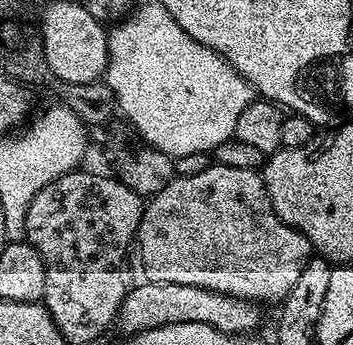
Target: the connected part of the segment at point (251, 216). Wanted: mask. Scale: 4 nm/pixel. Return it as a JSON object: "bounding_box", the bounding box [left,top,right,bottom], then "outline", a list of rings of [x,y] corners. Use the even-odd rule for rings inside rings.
{"bounding_box":[135,163,311,303],"outline":[[[211,163],[199,175],[187,175],[186,177],[174,176],[172,181],[167,183],[158,193],[148,198],[145,214],[141,217],[141,226],[137,228],[135,238],[136,244],[141,244],[141,261],[145,264],[145,277],[150,281],[162,281],[163,283],[187,283],[191,287],[203,287],[207,291],[217,291],[223,295],[231,295],[239,299],[266,303],[265,301],[284,302],[289,296],[291,287],[295,287],[295,282],[299,280],[299,275],[303,275],[303,267],[307,267],[311,256],[311,246],[309,241],[297,229],[292,229],[279,215],[275,215],[275,207],[271,207],[271,199],[267,195],[267,187],[260,172],[255,168],[244,169],[241,165],[217,165]]]}

